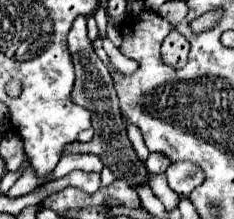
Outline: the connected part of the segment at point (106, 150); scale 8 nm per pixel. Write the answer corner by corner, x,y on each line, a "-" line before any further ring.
78,16
70,28
68,34
68,46
70,46
70,54
76,66
76,84
72,90
72,100
76,104
80,104
82,108
92,112
92,126
96,130
94,138
86,144
80,142
72,142
62,150
62,156
66,154
78,154
78,152
88,152
88,154
96,154
100,156
100,160
104,162
104,166
108,166
112,170
112,174
116,178
124,178
128,182
128,186
138,188
142,184
148,184
148,170
144,166
144,162
136,156
128,136
126,136
126,126
120,114
120,106
118,106
118,96
114,90
114,82
112,76
108,72
108,68
102,64
102,60
96,56
88,36
86,36
86,16

